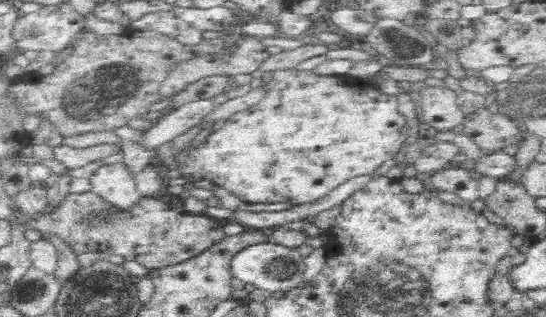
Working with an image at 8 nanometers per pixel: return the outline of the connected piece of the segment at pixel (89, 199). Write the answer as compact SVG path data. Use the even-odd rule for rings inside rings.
M92 190L82 194L71 194L63 202L63 207L54 211L51 215L42 215L34 221L31 221L25 214L24 218L28 220L28 227L40 231L42 236L46 232L54 232L60 235L77 256L90 251L109 252L114 253L114 255L126 256L126 261L137 261L148 269L160 269L198 257L200 253L212 248L216 243L221 243L227 237L226 231L224 231L226 224L224 220L210 218L206 215L180 214L170 207L165 199L144 197L136 210L132 210L130 213L120 213L115 211L114 208L110 208Z

